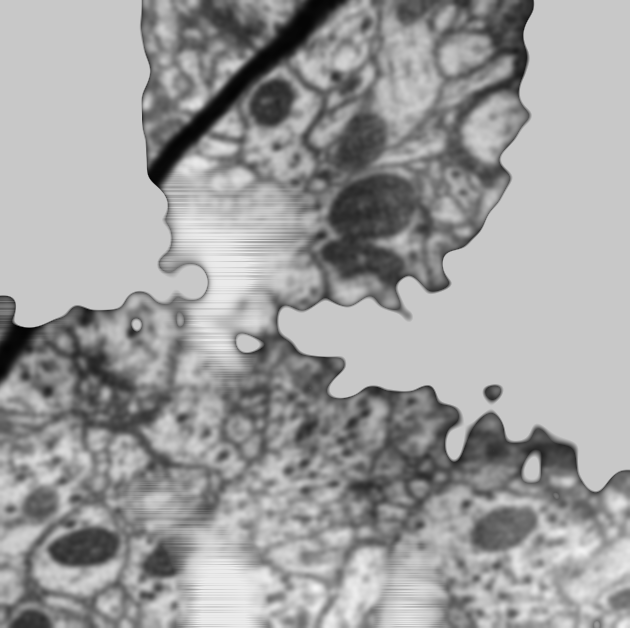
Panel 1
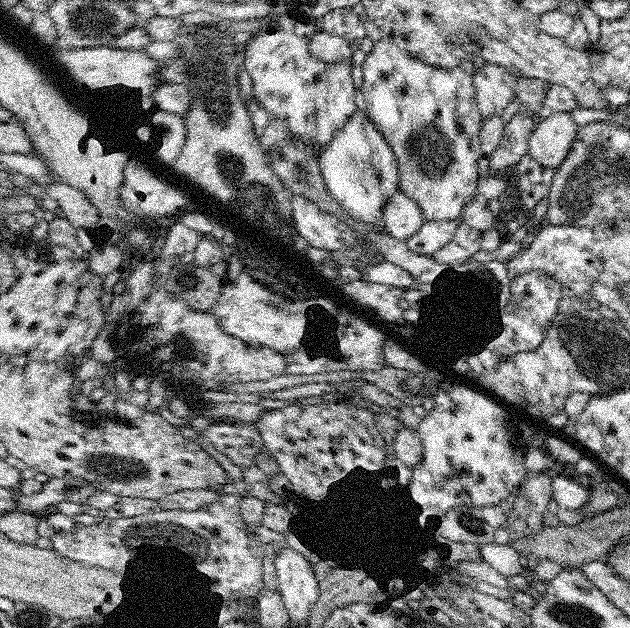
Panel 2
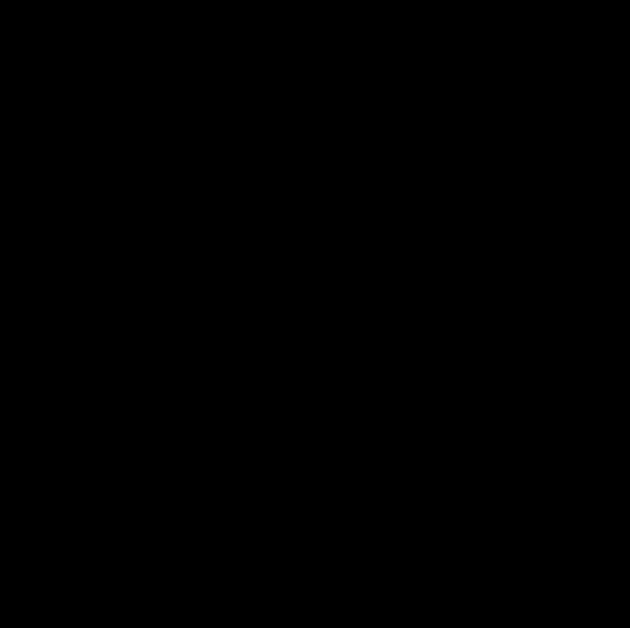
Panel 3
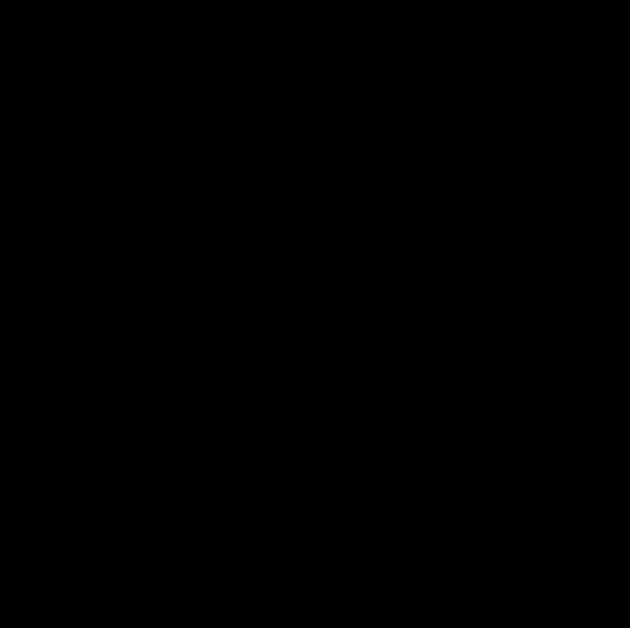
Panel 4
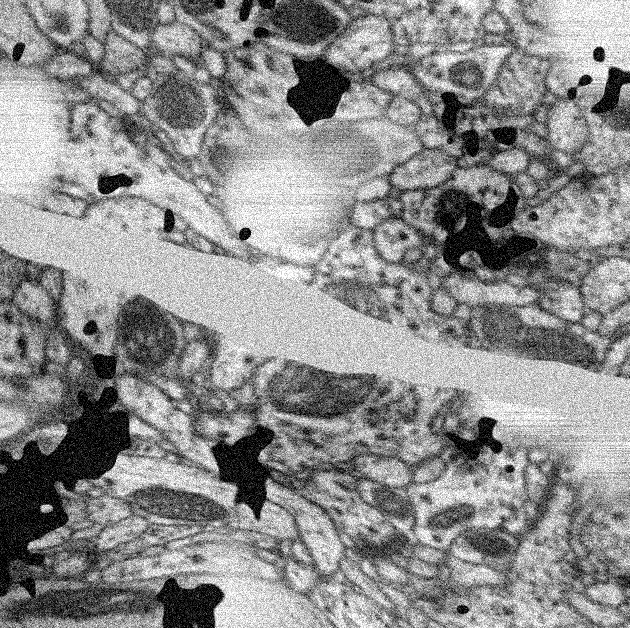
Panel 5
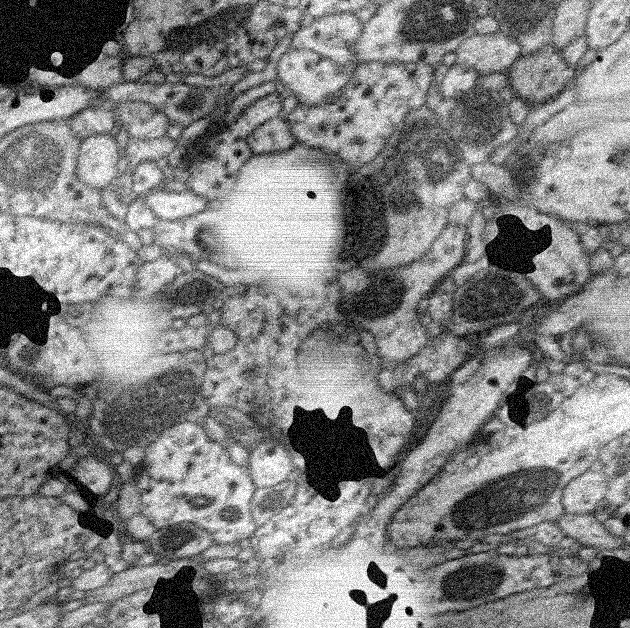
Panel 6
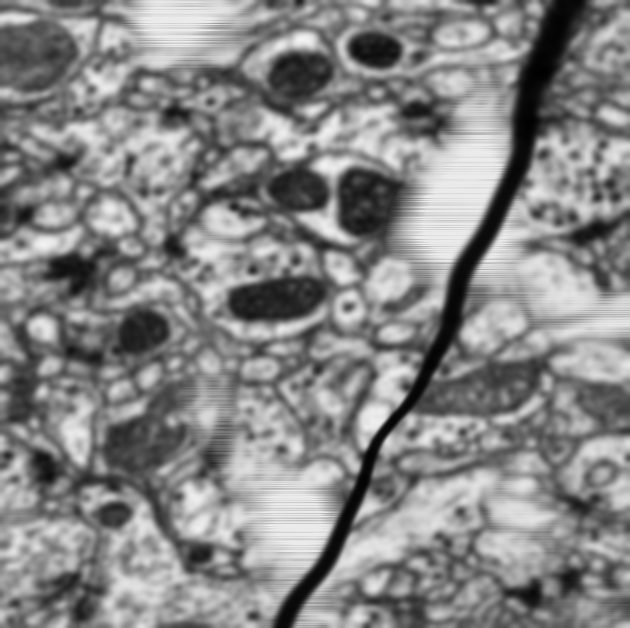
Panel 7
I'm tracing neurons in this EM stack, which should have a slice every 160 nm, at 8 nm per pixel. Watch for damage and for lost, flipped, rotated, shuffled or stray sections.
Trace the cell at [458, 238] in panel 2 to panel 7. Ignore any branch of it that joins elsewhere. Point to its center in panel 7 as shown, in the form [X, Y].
[262, 290]

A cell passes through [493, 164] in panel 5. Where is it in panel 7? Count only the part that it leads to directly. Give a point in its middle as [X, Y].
[108, 217]

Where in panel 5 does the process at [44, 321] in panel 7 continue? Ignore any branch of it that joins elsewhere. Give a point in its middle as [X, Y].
[618, 279]

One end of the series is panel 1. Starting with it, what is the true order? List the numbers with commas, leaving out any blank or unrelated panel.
1, 2, 6, 5, 7

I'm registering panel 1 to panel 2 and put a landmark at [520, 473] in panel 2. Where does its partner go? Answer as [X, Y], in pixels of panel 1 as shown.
[135, 435]

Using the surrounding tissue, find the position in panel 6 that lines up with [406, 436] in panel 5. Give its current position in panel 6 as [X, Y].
[261, 428]

